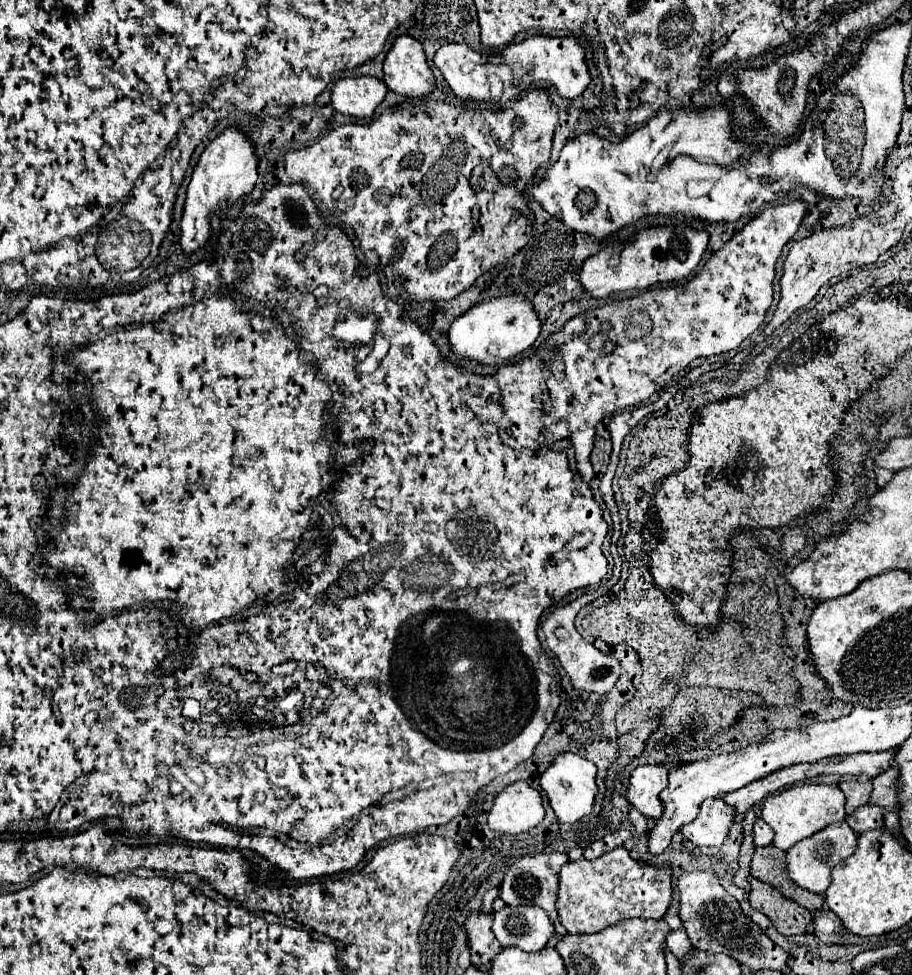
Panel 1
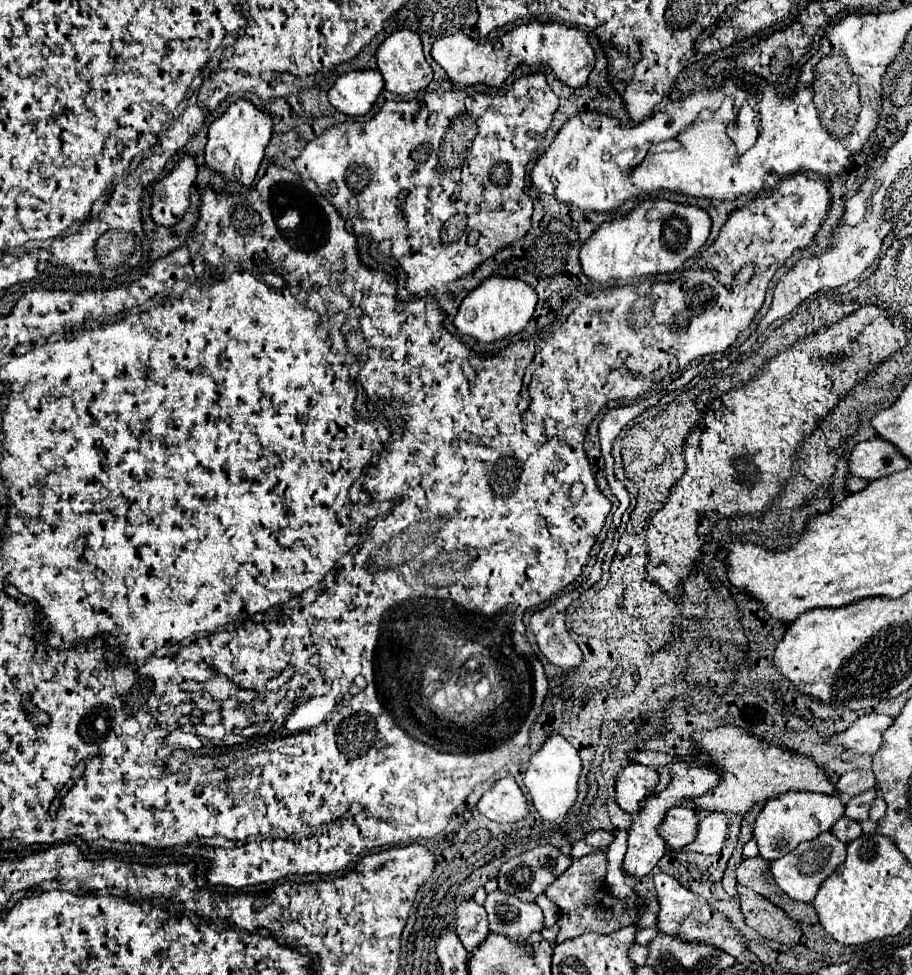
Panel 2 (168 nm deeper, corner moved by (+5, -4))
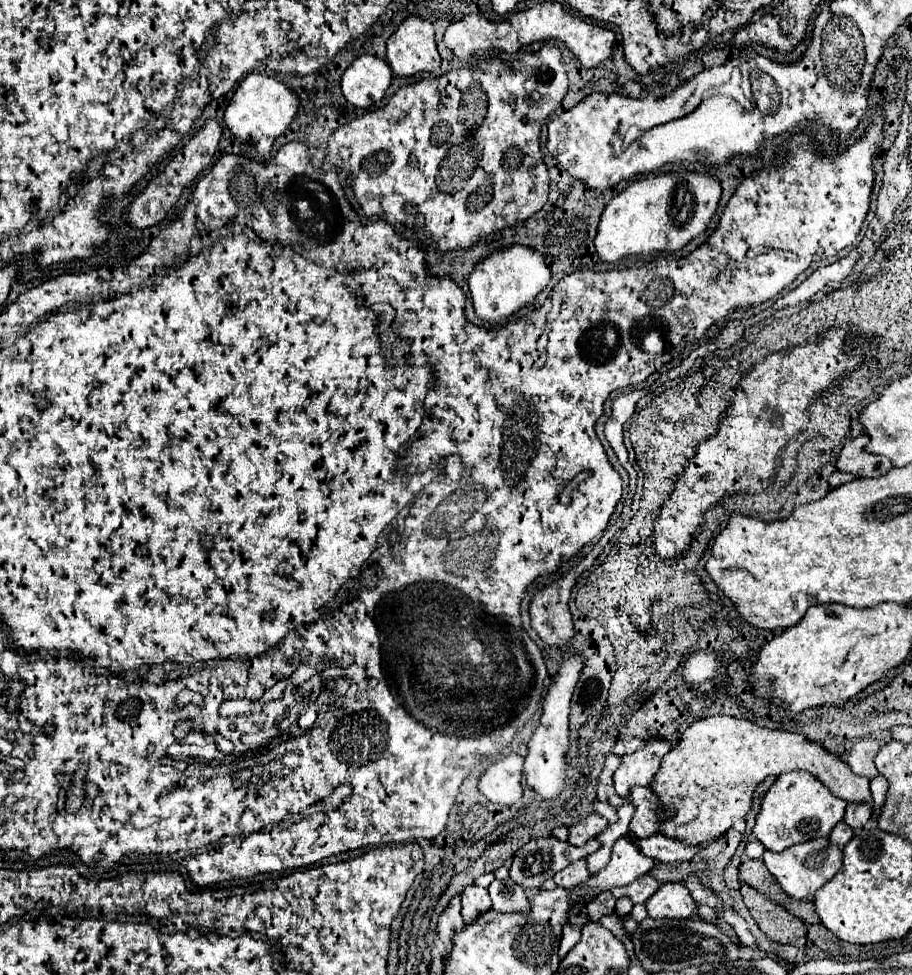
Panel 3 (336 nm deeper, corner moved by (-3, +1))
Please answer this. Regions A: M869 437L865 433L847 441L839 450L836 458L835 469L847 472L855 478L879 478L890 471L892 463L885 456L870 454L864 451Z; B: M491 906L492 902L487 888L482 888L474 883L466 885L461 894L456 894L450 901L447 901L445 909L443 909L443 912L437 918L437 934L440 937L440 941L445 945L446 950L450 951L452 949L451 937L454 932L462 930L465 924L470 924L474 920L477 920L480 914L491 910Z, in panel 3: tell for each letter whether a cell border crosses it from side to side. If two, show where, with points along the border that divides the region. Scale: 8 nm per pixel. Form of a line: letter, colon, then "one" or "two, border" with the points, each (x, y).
A: one
B: two, border (461, 894), (460, 915), (465, 923)

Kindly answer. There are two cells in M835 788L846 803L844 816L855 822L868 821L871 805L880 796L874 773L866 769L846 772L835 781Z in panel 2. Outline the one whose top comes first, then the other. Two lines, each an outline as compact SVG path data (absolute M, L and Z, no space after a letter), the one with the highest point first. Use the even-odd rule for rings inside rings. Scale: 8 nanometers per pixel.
M855 769L854 771L846 772L840 779L835 781L835 788L840 791L844 802L874 787L877 787L874 773L866 769Z
M874 787L855 797L847 800L844 816L855 820L855 822L868 821L871 805L880 796L879 788Z

